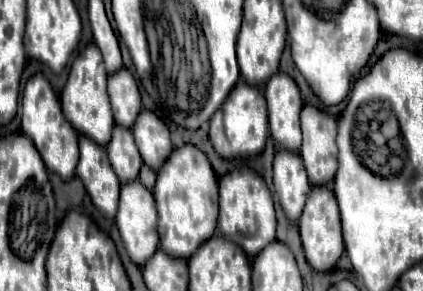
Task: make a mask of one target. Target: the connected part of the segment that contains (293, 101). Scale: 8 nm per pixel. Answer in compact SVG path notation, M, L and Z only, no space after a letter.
M278 71L268 79L264 97L268 101L270 135L280 147L298 151L302 143L300 111L304 107L298 83L288 73Z

